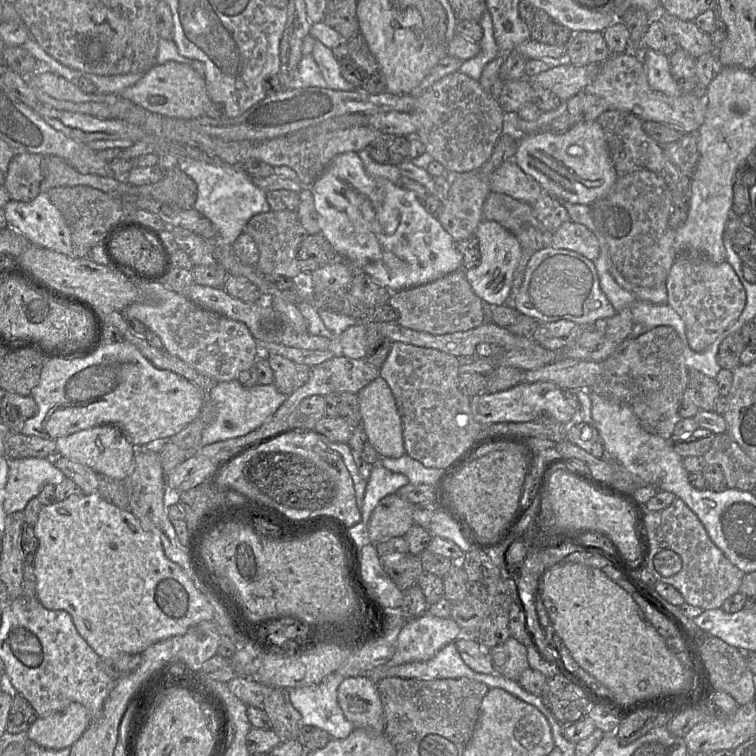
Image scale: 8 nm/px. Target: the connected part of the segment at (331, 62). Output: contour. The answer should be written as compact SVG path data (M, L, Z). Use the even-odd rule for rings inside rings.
M315 40L312 55L327 84L328 89L350 91L358 87L346 81L341 75L341 64L332 54L332 49Z

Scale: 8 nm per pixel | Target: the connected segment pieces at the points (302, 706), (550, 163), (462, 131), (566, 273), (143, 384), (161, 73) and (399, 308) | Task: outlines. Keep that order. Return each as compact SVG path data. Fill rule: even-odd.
M333 673L320 683L289 689L289 699L301 714L302 726L315 726L328 732L331 739L345 739L355 728L338 704L337 691L345 677Z
M597 120L573 125L561 134L545 129L527 135L518 142L513 160L549 195L576 204L591 205L605 197L618 178L605 134Z
M457 71L441 78L419 95L411 115L417 127L416 136L426 152L440 162L449 174L458 174L479 170L488 161L504 132L504 113L498 99L485 91L477 80Z
M549 246L529 258L521 287L514 298L514 308L521 314L542 322L571 321L593 325L601 318L616 314L600 288L594 262L577 252Z
M127 341L102 344L94 354L85 358L45 360L39 383L30 394L37 404L37 412L21 425L20 433L56 440L95 426L113 425L137 449L145 449L151 442L171 438L195 420L205 394L205 390L184 377L155 367Z
M176 61L155 65L134 85L119 94L149 112L183 120L203 116L205 105L210 101L204 77L189 65Z
M463 268L431 283L392 292L388 304L398 313L398 325L433 335L463 332L486 322L484 302L473 292Z

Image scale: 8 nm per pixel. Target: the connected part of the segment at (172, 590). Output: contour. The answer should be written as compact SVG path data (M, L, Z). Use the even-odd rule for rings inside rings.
M99 494L71 495L63 501L42 506L34 528L38 539L38 549L34 559L34 572L37 579L37 599L49 610L64 610L68 612L80 636L101 658L107 659L118 654L141 654L150 645L177 635L185 634L190 627L202 621L211 621L214 608L207 597L196 588L192 579L176 563L167 558L160 538L143 528L139 520L129 511L109 503Z

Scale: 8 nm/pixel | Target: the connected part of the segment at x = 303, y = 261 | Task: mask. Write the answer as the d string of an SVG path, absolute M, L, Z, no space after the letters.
M321 233L308 234L297 248L297 261L303 277L337 259L338 255Z

